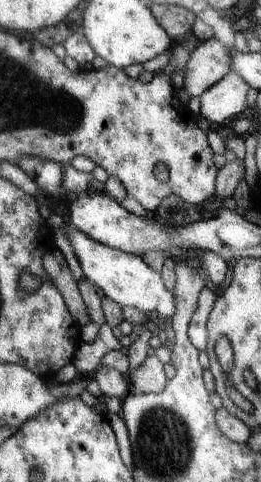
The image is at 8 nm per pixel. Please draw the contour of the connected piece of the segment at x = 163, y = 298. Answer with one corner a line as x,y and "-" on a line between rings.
50,214
47,223
51,226
50,231
54,231
62,226
65,227
72,252
84,277
94,287
102,289
103,295
108,297
108,299
112,299
114,303
118,303
121,308
126,306
134,307
138,311
144,311
149,317
157,317
164,325
174,315
176,307
174,307
172,293
166,291
160,273
154,271
154,269
150,269
140,257
124,253
90,239
82,231
78,231
78,229
75,229
70,224
64,223
60,216
56,214

